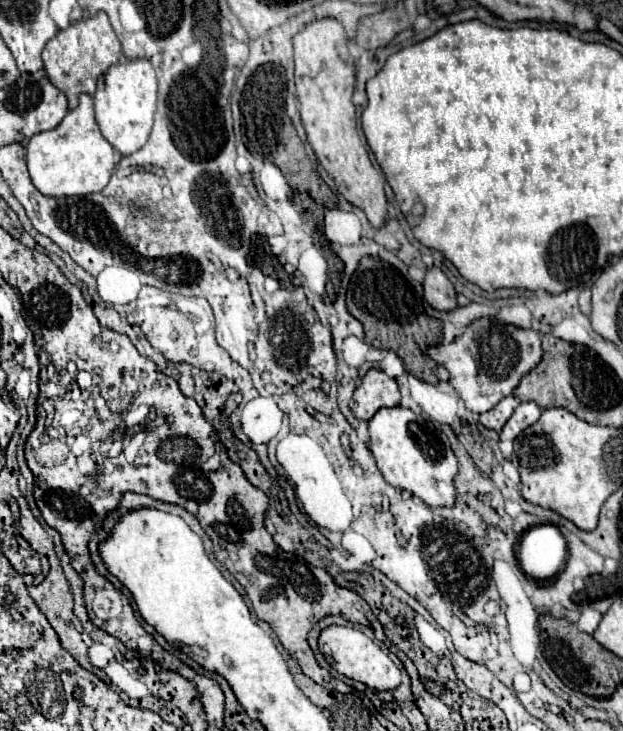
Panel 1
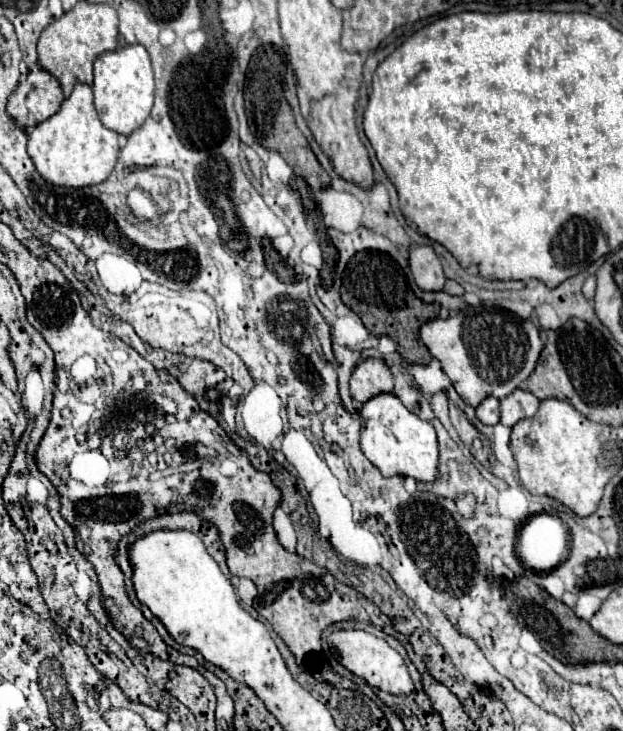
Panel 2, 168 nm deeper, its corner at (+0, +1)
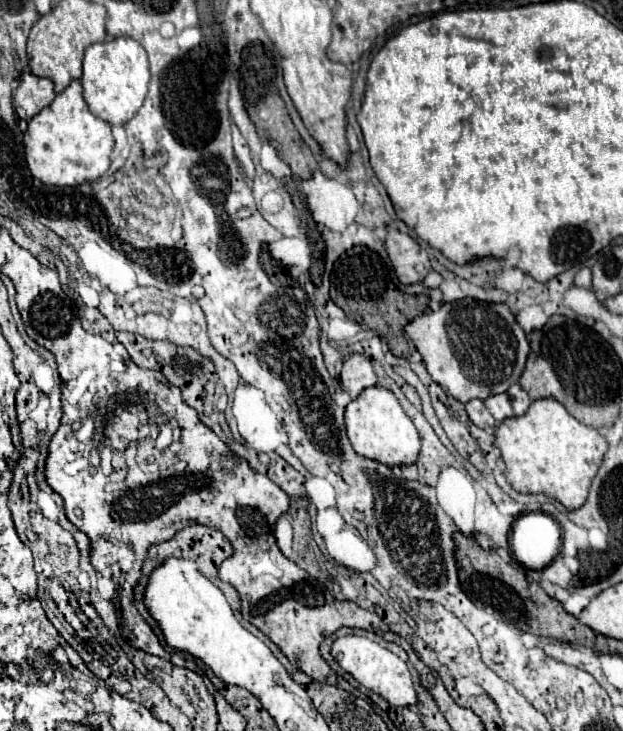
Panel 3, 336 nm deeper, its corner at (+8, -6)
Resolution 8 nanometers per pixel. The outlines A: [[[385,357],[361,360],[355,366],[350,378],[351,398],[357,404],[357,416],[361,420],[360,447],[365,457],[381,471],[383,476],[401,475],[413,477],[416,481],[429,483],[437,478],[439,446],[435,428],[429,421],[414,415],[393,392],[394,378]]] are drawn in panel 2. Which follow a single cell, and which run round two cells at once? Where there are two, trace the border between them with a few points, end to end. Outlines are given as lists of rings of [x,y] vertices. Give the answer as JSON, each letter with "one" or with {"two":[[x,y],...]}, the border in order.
{"A":{"two":[[391,392],[379,392],[358,405]]}}

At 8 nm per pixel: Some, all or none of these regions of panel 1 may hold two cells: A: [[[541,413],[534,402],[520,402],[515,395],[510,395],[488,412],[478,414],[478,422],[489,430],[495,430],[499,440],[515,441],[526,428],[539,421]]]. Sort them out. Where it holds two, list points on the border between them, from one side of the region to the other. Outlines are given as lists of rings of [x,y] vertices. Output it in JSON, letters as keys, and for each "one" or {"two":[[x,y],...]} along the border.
{"A":{"two":[[520,402],[508,418],[497,432]]}}

